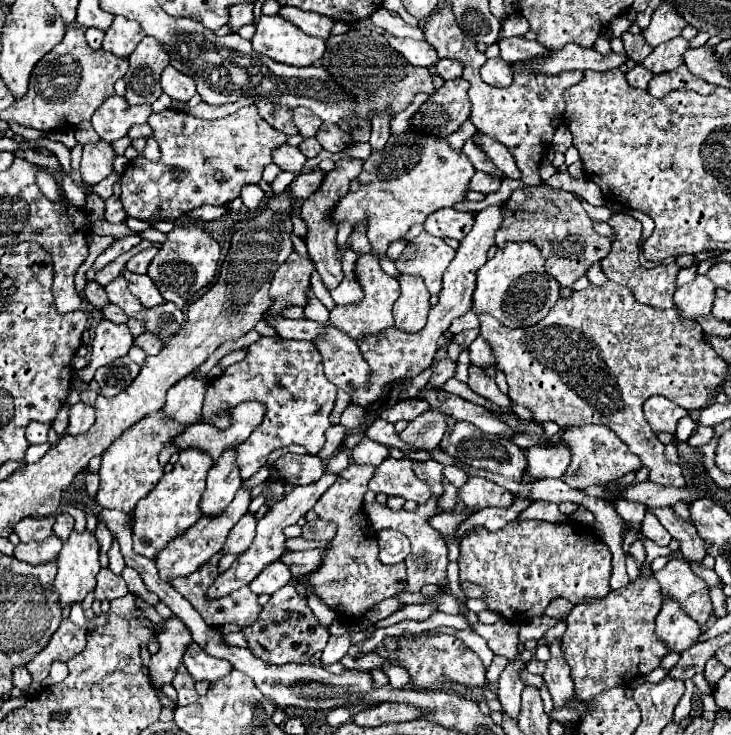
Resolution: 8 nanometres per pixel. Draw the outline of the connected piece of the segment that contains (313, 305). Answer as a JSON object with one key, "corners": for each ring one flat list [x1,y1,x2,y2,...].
{"corners":[[307,290,307,304,303,306,305,320,313,320,317,324,325,324,329,320,329,310,315,298,313,290]]}

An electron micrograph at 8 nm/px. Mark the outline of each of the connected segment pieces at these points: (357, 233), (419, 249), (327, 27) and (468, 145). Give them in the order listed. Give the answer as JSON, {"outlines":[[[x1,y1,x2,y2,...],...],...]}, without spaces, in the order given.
{"outlines":[[[357,224,347,240,347,248,351,248,359,256,369,254,369,252,375,256,375,250,369,250,369,240,367,240,365,232,367,232,367,224]],[[421,232,395,260,395,268,401,274,417,274,425,280,431,294,441,292,441,280,447,264,453,260,455,250,443,242,443,238]],[[283,6,279,10,279,14,285,20,291,20,295,26,299,26,305,34,317,36,321,40,327,40,331,36,331,28,335,24,327,16,319,16,319,14,313,14,313,12,303,12,303,10,295,8,295,6]],[[467,138,467,140,465,140,465,144,463,144,463,152,465,152,465,156,467,156,467,158,471,158,471,160,473,160,475,168,479,170,479,162,481,162,481,160,485,160,485,156,483,156,483,152,479,152,479,148,475,148,473,138]]]}

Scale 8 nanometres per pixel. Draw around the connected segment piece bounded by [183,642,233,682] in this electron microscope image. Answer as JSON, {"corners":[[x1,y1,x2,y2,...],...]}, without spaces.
{"corners":[[191,642,183,654,183,664,187,666,189,674,195,680,209,680,215,682,223,676,227,676,233,666,227,660,219,660,219,658,211,658,207,652,203,652,199,648,199,644]]}

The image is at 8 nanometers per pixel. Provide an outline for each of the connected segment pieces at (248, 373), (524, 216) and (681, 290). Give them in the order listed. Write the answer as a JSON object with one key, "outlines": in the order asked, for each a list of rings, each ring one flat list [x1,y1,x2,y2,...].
{"outlines":[[[261,338,259,342,249,346,247,358,243,362,237,362,231,368,227,368,221,378,209,380,207,396,205,396,205,404,203,404,203,416,207,418,207,416,219,412,225,406,233,408,233,406,241,404,243,400,259,400,261,404,267,406,267,416,263,418,263,424,259,428,255,428,255,432,247,438,247,442,243,442,239,448,235,448,241,478,247,480,259,468,263,468,267,464,267,456,273,450,281,448,281,446,299,444,299,446,307,448,309,454,317,454,323,448,325,430,331,424,329,414,331,414,331,410,335,406,335,400,337,400,337,386,331,384,327,380,327,376,323,374,323,360,321,360,319,350,315,348,313,342,297,342,297,340,281,340,281,342,277,342,275,338]],[[547,184,515,190,503,204,503,216,503,228,495,234,497,246,519,240,533,242,543,252,547,272,561,286,571,286,575,280,587,274,593,262,603,260,611,252,611,240,593,230,591,218,571,192,555,190]],[[697,276,693,282,683,284,675,292,675,306,685,318,709,314,715,300,715,284,707,276]]]}

